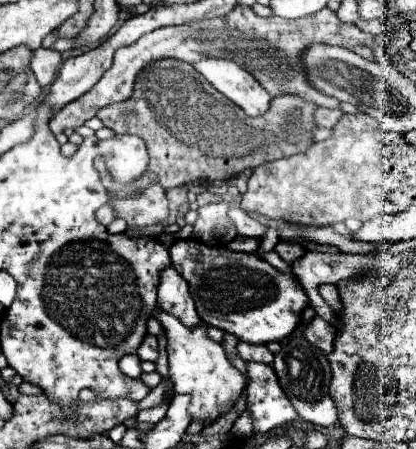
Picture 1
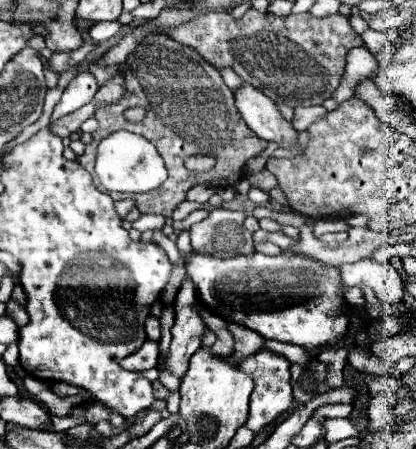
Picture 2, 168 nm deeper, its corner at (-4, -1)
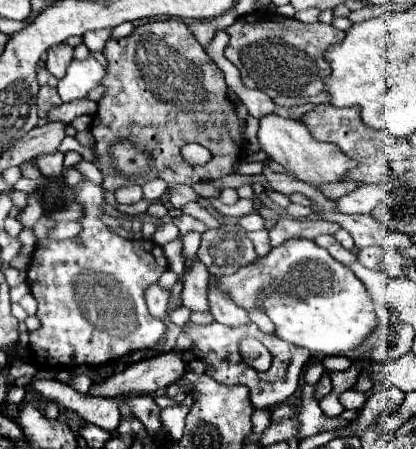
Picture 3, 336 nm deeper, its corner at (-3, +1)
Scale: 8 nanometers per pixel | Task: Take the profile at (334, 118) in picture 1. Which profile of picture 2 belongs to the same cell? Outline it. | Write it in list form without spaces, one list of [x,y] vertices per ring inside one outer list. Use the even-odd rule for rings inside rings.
[[[302,106],[302,108],[296,108],[294,110],[294,118],[292,118],[292,124],[296,126],[296,130],[306,130],[314,120],[322,118],[328,110],[324,106]]]

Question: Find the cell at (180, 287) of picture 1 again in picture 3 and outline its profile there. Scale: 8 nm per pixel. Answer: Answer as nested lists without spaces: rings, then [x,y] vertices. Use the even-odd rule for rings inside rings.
[[[181,350],[163,352],[161,356],[145,358],[125,368],[117,376],[109,376],[99,384],[93,384],[89,396],[115,398],[129,392],[159,392],[179,380],[185,374],[185,360]]]

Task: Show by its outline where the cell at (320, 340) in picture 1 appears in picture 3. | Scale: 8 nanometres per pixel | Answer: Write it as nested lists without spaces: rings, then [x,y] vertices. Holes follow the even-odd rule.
[[[325,372],[325,374],[321,376],[321,380],[317,382],[315,398],[323,398],[323,396],[327,396],[327,394],[331,392],[331,388],[333,388],[333,384],[331,384],[331,378],[329,378],[329,372]]]

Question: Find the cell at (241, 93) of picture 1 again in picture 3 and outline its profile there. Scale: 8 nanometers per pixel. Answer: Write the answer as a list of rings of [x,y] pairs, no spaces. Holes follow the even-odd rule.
[[[267,114],[263,118],[259,118],[259,132],[257,132],[257,140],[261,150],[275,162],[279,162],[287,172],[295,174],[299,180],[311,184],[311,186],[319,186],[325,182],[337,182],[341,180],[341,176],[355,168],[357,162],[351,160],[337,144],[325,144],[325,142],[317,142],[307,126],[299,120],[287,120],[283,116],[277,114]]]

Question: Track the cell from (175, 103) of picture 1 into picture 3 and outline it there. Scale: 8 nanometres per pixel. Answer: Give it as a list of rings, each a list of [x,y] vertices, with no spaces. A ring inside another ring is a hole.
[[[165,20],[165,22],[149,22],[135,28],[135,32],[121,40],[107,40],[105,58],[109,62],[107,74],[101,80],[101,84],[107,88],[107,94],[99,100],[99,110],[93,116],[91,134],[95,138],[93,154],[95,164],[103,175],[102,186],[108,191],[115,192],[119,187],[126,185],[127,181],[115,172],[115,166],[111,162],[111,156],[107,156],[107,146],[113,138],[129,138],[139,148],[145,148],[155,158],[153,174],[167,182],[169,190],[159,198],[159,202],[169,202],[171,192],[179,184],[195,184],[201,180],[217,180],[233,174],[233,162],[241,160],[241,154],[245,150],[245,124],[235,112],[235,104],[229,102],[227,96],[227,84],[223,72],[217,68],[217,64],[209,58],[209,54],[201,48],[201,44],[195,40],[193,32],[187,28],[187,24],[179,20]],[[197,142],[205,148],[211,148],[213,160],[201,168],[191,168],[181,158],[179,150],[181,146]]]

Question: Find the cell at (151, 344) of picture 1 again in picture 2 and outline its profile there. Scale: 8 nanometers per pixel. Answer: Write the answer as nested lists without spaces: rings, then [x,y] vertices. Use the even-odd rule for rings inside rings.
[[[156,316],[146,318],[146,334],[148,334],[148,340],[160,338],[160,320]]]

